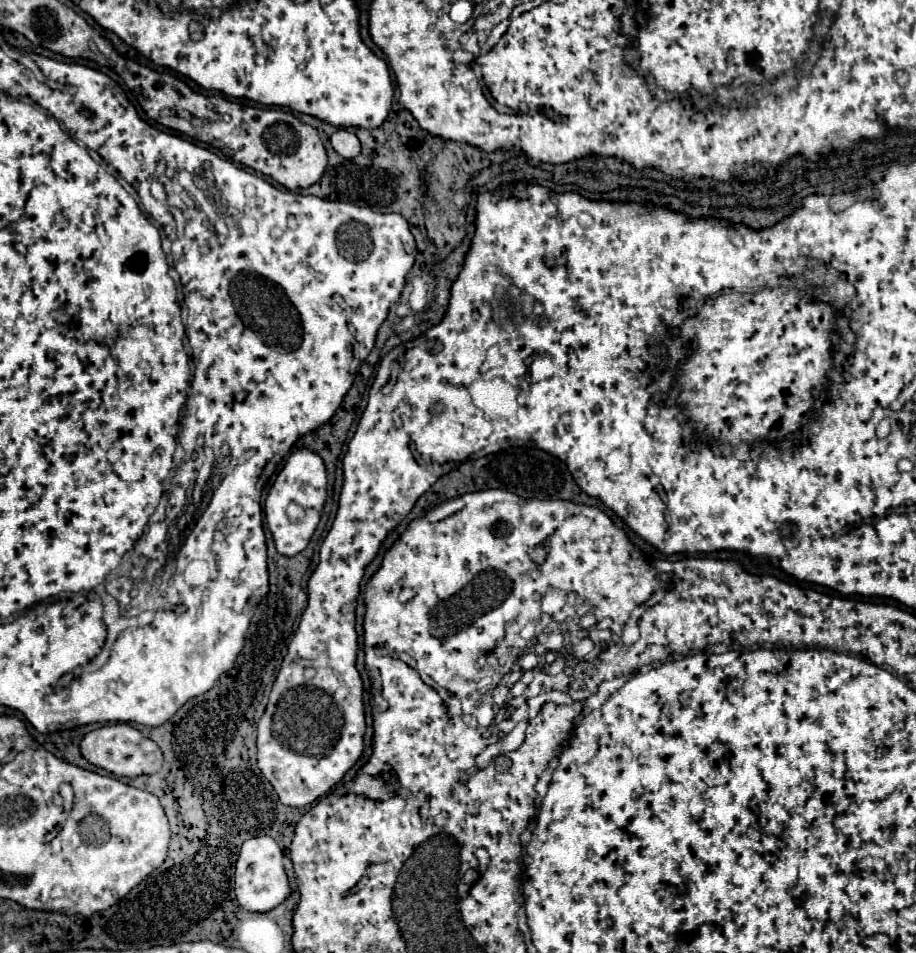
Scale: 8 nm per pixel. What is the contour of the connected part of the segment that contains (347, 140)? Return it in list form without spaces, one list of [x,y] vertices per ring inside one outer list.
[[[338,128],[330,136],[332,148],[342,156],[342,158],[356,158],[362,152],[362,144],[354,132],[348,132],[346,128]]]

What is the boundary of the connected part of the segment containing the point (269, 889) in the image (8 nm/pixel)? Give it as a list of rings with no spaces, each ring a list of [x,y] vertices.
[[[256,836],[256,838],[248,838],[242,844],[240,856],[236,860],[234,892],[244,910],[268,912],[288,898],[290,886],[288,886],[288,878],[286,878],[286,872],[282,866],[282,858],[284,858],[284,854],[282,854],[280,846],[276,844],[276,840],[266,840],[266,838]]]

